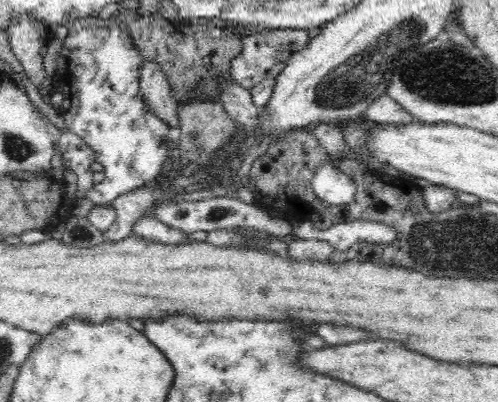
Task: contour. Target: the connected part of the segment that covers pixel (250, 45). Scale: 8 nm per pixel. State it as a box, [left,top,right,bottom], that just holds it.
[231,29,309,89]

